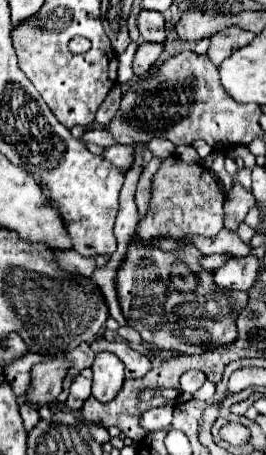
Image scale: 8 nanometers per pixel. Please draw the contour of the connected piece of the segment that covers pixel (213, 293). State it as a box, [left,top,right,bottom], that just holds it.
[114,238,248,354]

